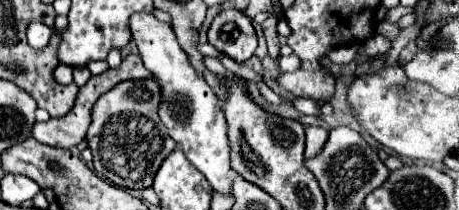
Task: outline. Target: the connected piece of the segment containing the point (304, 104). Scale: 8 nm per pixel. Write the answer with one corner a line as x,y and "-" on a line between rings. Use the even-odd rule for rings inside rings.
297,98
292,101
292,105
304,115
320,115
320,109
317,107
315,100

